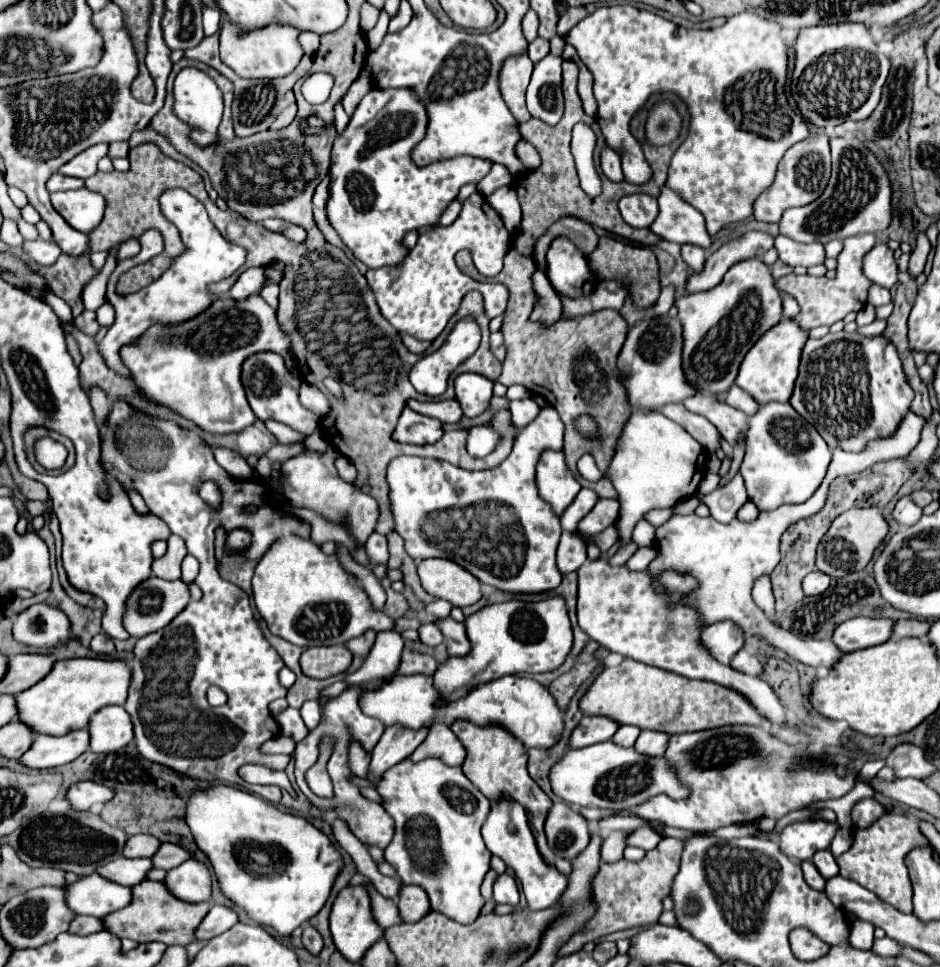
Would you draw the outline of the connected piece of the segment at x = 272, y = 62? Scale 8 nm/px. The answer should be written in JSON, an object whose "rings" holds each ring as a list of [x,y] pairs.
{"rings":[[[222,16],[220,60],[242,78],[280,78],[290,74],[302,58],[298,34],[300,34],[298,28],[282,24],[272,24],[254,32],[242,32]]]}

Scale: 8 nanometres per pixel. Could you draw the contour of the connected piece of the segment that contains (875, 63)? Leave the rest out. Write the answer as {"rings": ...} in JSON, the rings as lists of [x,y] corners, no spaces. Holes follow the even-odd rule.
{"rings":[[[852,22],[834,26],[842,28],[838,36],[830,36],[830,26],[812,26],[802,30],[794,42],[792,98],[800,114],[818,128],[866,120],[880,100],[890,70],[890,60],[878,52],[866,26]],[[870,96],[874,96],[874,100],[870,100]],[[866,100],[870,100],[870,104],[866,104]]]}

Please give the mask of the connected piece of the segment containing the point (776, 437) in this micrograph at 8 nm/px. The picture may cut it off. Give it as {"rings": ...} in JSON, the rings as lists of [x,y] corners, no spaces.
{"rings":[[[768,402],[748,418],[746,456],[740,474],[746,482],[748,498],[760,510],[774,510],[784,504],[798,504],[808,500],[822,482],[830,464],[830,448],[788,402]]]}

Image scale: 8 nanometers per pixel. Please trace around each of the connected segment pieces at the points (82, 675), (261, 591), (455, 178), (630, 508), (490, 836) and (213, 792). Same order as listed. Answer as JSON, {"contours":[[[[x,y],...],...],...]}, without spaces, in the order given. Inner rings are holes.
{"contours":[[[[74,658],[54,662],[52,670],[32,688],[14,696],[16,720],[26,724],[34,734],[62,736],[66,732],[86,728],[90,716],[102,706],[124,705],[130,684],[126,662],[102,658]]],[[[282,536],[282,540],[270,546],[270,550],[262,556],[262,560],[256,566],[256,572],[252,578],[252,590],[254,590],[256,608],[260,616],[266,620],[268,630],[296,646],[304,646],[304,648],[334,646],[334,644],[344,644],[350,638],[364,634],[368,628],[378,632],[378,630],[394,630],[396,626],[396,622],[388,618],[384,612],[372,610],[366,592],[340,566],[336,556],[322,554],[314,542],[302,540],[298,536]]],[[[370,90],[362,102],[358,104],[356,112],[352,114],[346,130],[342,134],[338,134],[338,140],[334,140],[334,148],[332,148],[332,166],[330,166],[330,198],[328,198],[328,204],[326,204],[326,214],[328,214],[328,220],[332,224],[332,228],[338,232],[338,236],[342,238],[342,242],[352,250],[354,258],[358,258],[360,262],[364,262],[368,268],[382,268],[382,266],[398,266],[404,262],[404,258],[408,256],[408,248],[402,244],[406,232],[410,230],[418,230],[422,226],[432,226],[438,222],[440,214],[446,210],[446,206],[458,196],[460,188],[466,186],[466,184],[476,184],[480,182],[488,172],[490,172],[490,166],[492,164],[476,164],[476,162],[490,162],[490,160],[478,160],[474,156],[454,156],[454,158],[448,158],[448,160],[438,160],[424,167],[418,167],[412,160],[410,160],[410,148],[414,148],[414,144],[418,144],[418,140],[422,140],[424,136],[424,130],[426,130],[426,110],[422,108],[422,104],[418,104],[418,100],[414,100],[414,94],[412,92],[406,92],[406,90]]],[[[634,412],[622,428],[622,436],[616,442],[616,452],[608,466],[608,478],[618,492],[620,512],[614,522],[618,532],[618,542],[622,546],[628,544],[634,526],[642,520],[644,512],[654,508],[670,508],[672,504],[680,502],[680,498],[688,498],[698,490],[700,480],[704,478],[704,464],[706,464],[706,450],[678,424],[668,420],[662,412]]],[[[504,798],[496,806],[492,806],[492,812],[488,814],[488,818],[482,826],[482,838],[486,842],[486,848],[494,856],[502,858],[504,864],[508,868],[512,868],[516,878],[522,882],[522,890],[524,890],[524,896],[528,900],[530,910],[550,908],[562,896],[562,892],[568,886],[568,878],[562,872],[558,872],[552,864],[548,864],[544,860],[544,856],[540,854],[536,840],[534,840],[534,834],[528,826],[526,812],[518,802]]],[[[230,784],[194,788],[186,802],[186,824],[190,826],[196,846],[208,856],[222,894],[245,910],[253,921],[274,928],[280,936],[290,936],[304,920],[312,918],[324,906],[342,868],[340,852],[316,826],[306,822],[302,816],[282,812],[266,800]],[[252,842],[262,846],[266,844],[266,856],[260,854],[260,848],[250,846]]]]}

